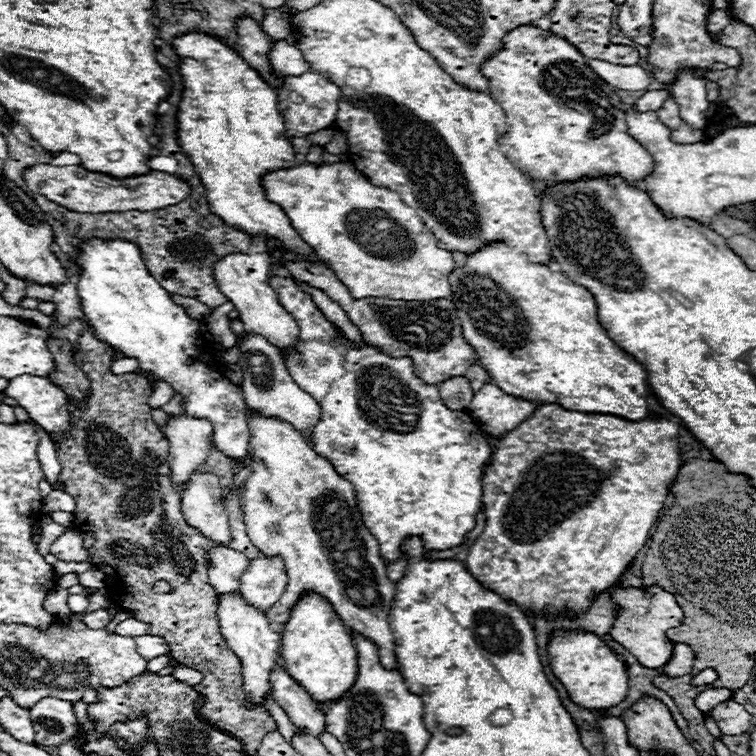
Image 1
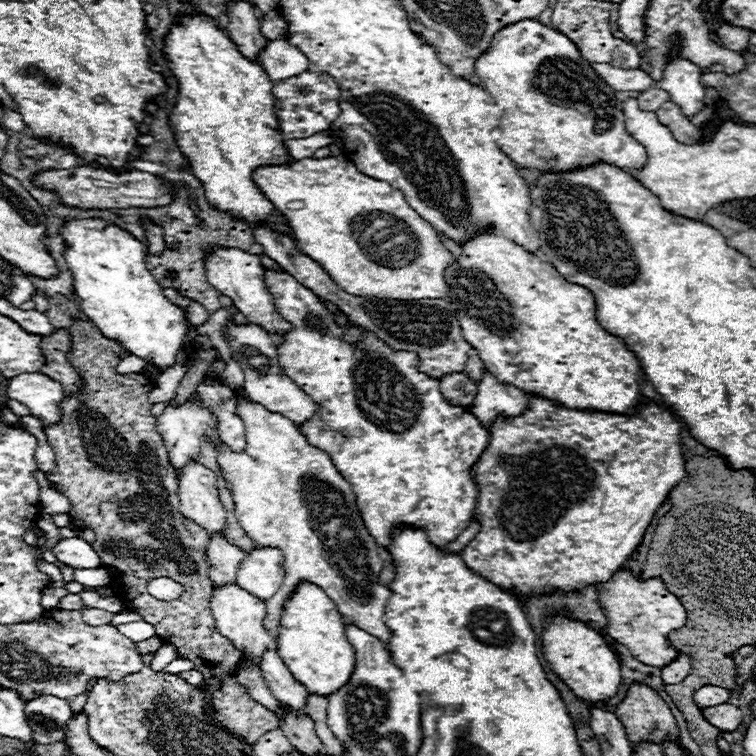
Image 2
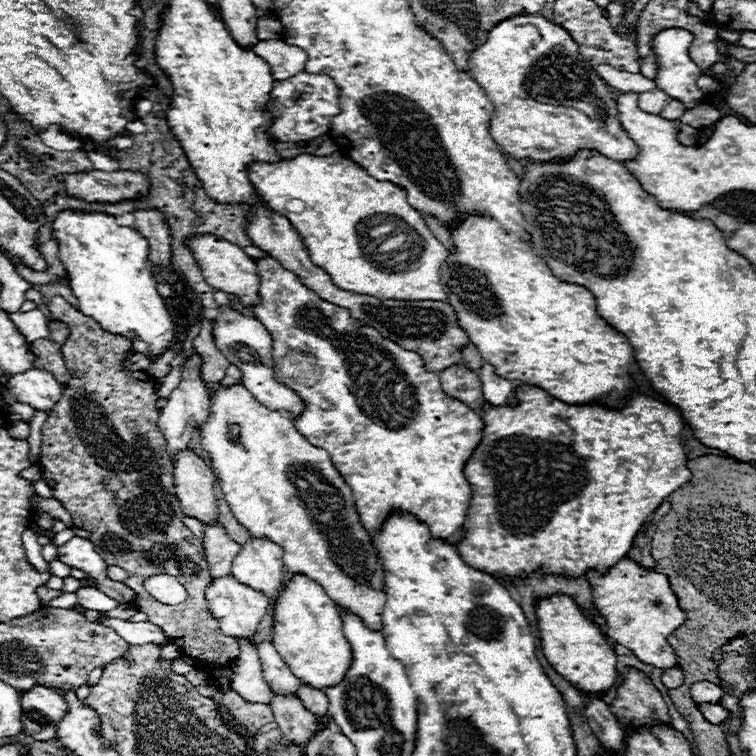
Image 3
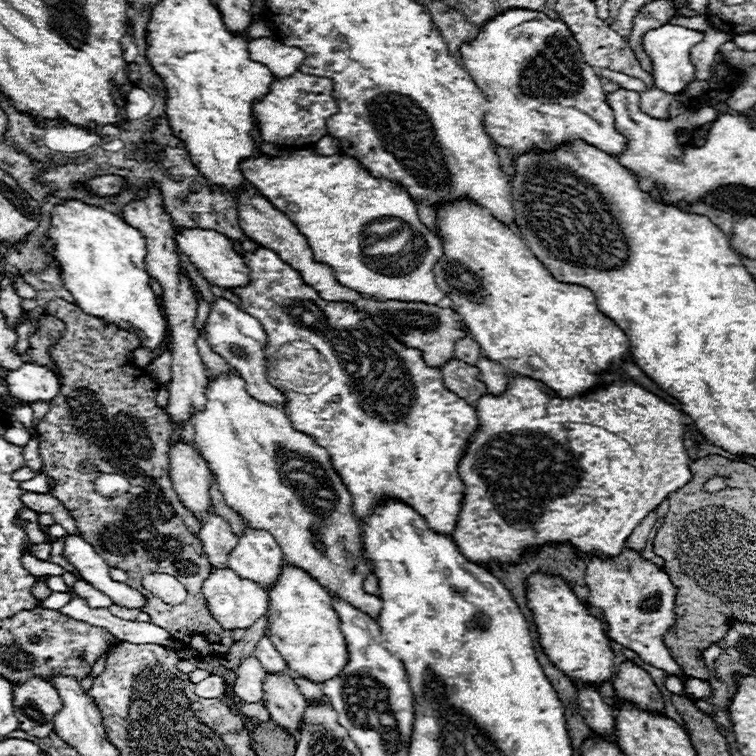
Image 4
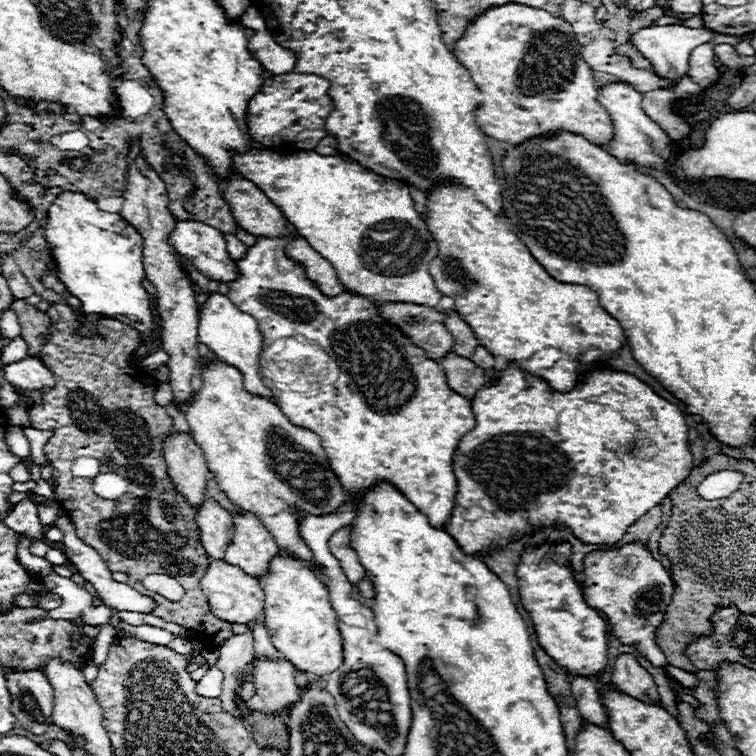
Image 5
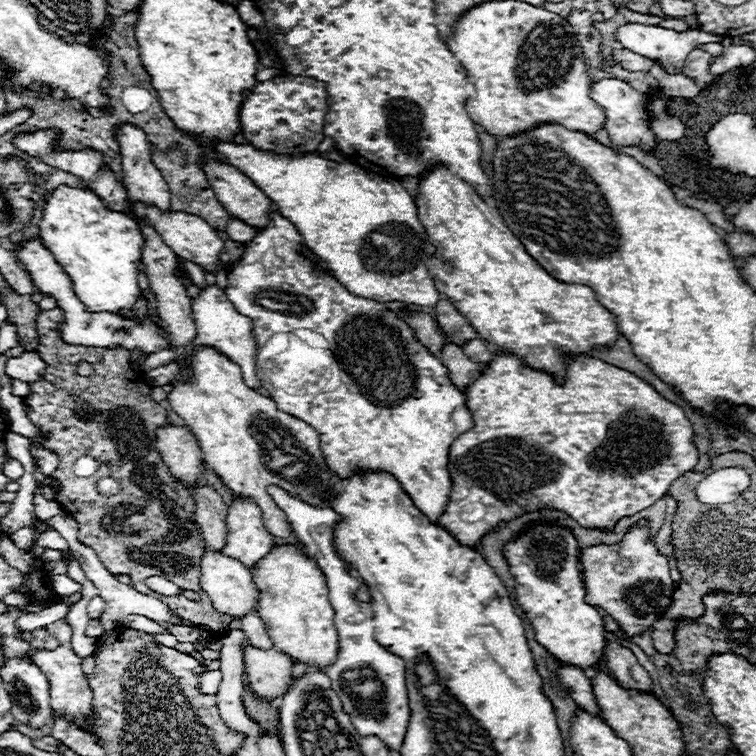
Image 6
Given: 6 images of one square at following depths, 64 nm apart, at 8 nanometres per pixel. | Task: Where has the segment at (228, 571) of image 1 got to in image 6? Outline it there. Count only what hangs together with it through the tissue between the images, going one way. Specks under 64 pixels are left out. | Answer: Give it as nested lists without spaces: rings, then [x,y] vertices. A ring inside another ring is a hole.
[[[200,486],[194,494],[196,512],[194,520],[206,540],[206,548],[222,550],[226,544],[226,516],[228,506],[222,502],[218,492],[210,486]]]

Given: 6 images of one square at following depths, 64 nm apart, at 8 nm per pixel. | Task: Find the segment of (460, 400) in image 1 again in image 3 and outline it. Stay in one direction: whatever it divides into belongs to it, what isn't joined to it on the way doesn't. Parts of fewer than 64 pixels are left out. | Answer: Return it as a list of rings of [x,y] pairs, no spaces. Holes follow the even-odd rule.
[[[464,364],[440,372],[440,380],[442,380],[442,390],[448,396],[462,400],[464,404],[474,404],[482,396],[482,384],[478,380],[478,374],[466,368]]]

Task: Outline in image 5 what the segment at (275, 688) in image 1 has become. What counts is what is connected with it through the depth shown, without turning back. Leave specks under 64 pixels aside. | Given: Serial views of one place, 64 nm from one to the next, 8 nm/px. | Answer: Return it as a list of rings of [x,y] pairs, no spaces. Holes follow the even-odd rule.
[[[258,620],[250,622],[248,626],[254,626],[254,652],[256,652],[256,656],[266,656],[268,660],[282,660],[282,654],[274,648],[274,644],[266,632],[266,626],[260,624]]]

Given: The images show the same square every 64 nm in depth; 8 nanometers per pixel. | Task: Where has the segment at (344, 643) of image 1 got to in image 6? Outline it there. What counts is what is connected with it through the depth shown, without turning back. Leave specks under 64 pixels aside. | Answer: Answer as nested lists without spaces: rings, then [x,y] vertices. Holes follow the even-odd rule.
[[[280,544],[260,560],[252,570],[252,578],[260,590],[258,614],[270,632],[274,648],[286,652],[296,662],[326,672],[338,654],[338,630],[328,600],[328,586],[316,562],[302,554],[298,544]]]

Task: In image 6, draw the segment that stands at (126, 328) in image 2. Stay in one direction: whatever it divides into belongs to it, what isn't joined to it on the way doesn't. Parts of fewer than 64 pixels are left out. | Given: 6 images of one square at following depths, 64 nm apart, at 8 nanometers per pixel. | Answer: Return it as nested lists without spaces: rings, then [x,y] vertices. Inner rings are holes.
[[[62,184],[44,206],[40,240],[50,248],[54,260],[62,264],[62,270],[72,280],[76,296],[90,312],[132,312],[136,298],[142,294],[138,286],[138,264],[144,238],[130,216],[102,208],[100,198],[90,190]]]

